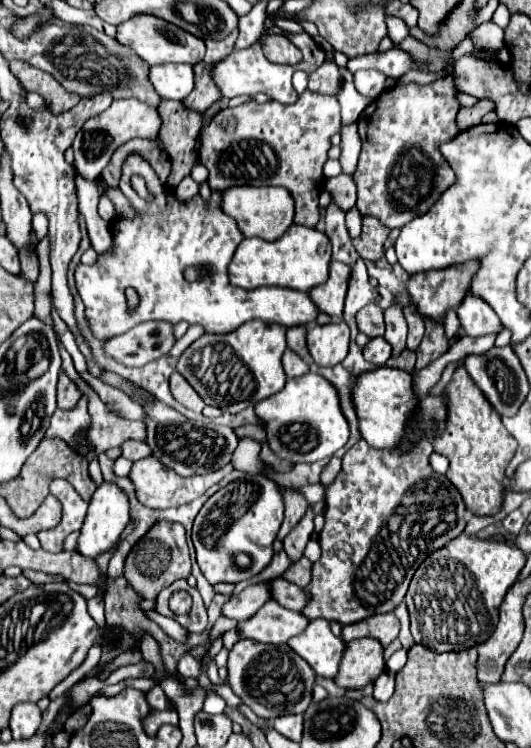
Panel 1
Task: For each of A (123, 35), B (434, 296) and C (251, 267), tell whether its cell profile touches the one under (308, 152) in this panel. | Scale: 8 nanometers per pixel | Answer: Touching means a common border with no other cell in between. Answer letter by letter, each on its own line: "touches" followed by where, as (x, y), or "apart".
A: apart
B: apart
C: touches (303, 225)

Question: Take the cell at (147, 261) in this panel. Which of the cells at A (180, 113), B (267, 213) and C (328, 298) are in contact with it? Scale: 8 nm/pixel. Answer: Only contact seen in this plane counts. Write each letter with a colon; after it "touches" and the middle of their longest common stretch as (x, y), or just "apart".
A: touches (169, 188)
B: touches (229, 216)
C: touches (313, 302)

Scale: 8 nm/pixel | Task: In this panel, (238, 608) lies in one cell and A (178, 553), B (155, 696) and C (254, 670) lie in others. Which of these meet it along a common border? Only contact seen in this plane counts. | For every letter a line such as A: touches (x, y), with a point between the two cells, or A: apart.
A: apart
B: apart
C: apart

